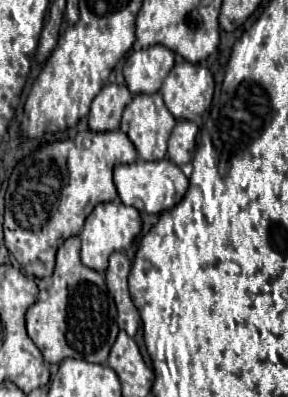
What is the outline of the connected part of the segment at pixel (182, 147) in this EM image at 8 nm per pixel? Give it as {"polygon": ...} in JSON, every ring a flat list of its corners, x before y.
{"polygon":[[177,122,171,138,169,138,169,160,177,166,185,166,187,162,191,162,193,150,195,150,195,136,197,136,197,124,193,122]]}

